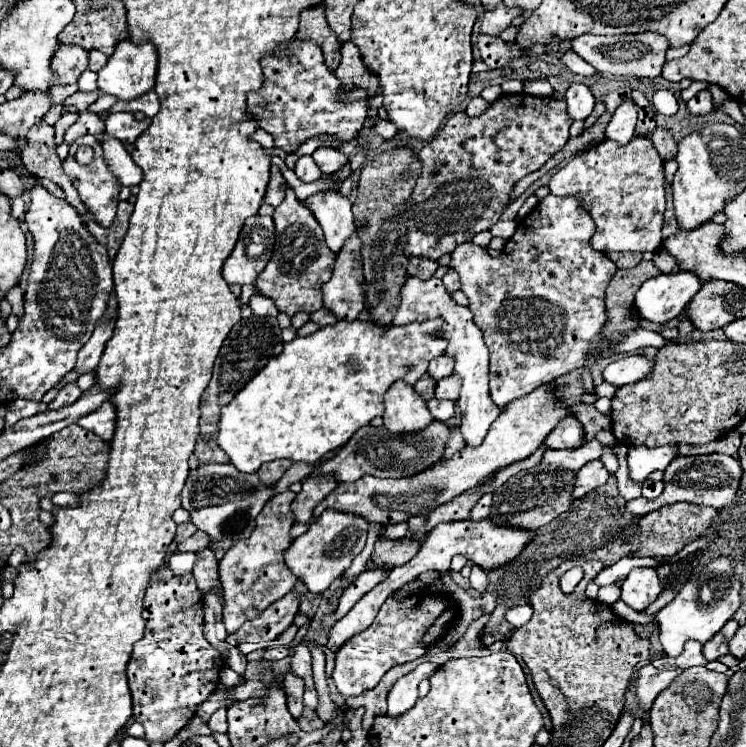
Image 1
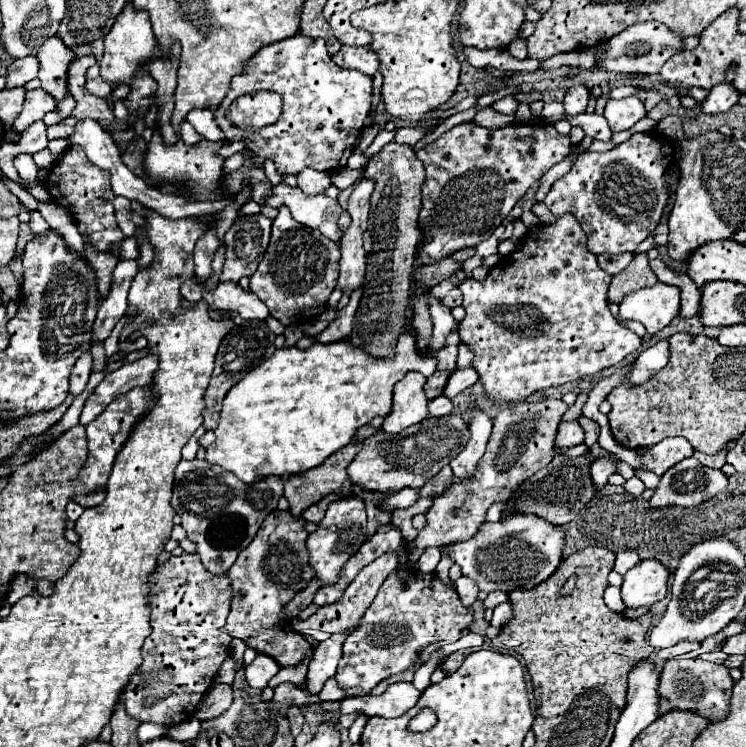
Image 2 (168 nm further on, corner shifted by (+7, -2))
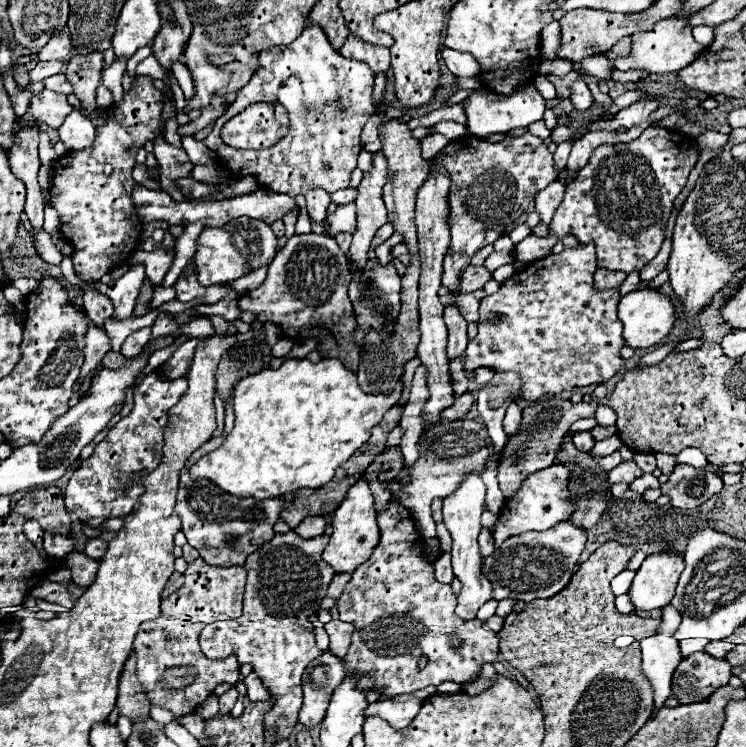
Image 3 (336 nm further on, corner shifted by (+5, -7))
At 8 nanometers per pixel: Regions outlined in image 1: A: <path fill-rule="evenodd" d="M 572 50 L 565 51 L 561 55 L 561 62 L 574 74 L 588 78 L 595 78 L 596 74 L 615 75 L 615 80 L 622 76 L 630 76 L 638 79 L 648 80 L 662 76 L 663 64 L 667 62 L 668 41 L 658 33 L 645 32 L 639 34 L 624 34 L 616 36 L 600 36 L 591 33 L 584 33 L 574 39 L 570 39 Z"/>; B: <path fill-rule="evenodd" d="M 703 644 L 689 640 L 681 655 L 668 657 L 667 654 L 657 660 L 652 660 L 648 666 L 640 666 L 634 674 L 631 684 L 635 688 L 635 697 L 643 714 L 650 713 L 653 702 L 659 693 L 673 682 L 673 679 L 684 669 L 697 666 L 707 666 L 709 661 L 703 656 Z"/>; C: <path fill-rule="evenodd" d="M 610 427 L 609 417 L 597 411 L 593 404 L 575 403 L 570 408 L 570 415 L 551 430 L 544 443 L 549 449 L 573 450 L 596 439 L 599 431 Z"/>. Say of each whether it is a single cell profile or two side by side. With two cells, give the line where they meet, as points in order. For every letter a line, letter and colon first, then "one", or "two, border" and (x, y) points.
A: two, border (572, 50), (583, 58), (596, 73)
B: two, border (652, 663), (658, 669), (679, 668), (681, 670)
C: two, border (570, 414), (582, 426), (584, 441)

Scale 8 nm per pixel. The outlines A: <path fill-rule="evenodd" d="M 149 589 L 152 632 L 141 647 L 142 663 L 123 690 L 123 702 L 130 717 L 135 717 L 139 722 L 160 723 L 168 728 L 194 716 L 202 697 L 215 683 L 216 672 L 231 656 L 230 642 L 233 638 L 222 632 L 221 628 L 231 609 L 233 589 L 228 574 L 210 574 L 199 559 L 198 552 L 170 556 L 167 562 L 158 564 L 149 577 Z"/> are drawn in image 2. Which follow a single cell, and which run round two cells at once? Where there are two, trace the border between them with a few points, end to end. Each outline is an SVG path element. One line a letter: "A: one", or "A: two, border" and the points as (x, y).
A: one

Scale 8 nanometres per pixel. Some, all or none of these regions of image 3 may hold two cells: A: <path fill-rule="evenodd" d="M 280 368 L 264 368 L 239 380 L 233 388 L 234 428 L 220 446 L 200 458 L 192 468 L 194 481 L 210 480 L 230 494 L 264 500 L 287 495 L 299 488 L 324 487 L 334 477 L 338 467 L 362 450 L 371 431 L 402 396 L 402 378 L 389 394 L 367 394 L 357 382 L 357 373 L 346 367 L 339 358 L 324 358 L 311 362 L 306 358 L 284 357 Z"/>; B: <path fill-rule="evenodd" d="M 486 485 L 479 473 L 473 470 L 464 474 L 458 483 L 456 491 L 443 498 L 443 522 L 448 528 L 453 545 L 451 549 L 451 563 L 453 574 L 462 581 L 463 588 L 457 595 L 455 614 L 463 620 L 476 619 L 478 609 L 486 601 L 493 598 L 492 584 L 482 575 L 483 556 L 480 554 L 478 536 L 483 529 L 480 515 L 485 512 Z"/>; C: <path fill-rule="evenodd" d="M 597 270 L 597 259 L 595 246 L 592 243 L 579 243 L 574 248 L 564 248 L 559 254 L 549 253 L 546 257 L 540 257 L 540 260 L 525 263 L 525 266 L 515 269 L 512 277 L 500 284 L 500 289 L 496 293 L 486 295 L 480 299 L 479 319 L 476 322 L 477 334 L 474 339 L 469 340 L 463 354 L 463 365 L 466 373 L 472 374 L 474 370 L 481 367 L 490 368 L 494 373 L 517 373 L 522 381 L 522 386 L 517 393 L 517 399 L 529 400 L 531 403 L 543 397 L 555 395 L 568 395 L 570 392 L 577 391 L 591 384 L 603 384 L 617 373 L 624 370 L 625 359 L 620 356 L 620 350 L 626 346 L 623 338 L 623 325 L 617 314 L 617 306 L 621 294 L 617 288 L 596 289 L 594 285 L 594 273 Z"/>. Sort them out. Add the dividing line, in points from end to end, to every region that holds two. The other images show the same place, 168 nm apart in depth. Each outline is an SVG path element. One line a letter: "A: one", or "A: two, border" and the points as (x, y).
A: one
B: one
C: one

